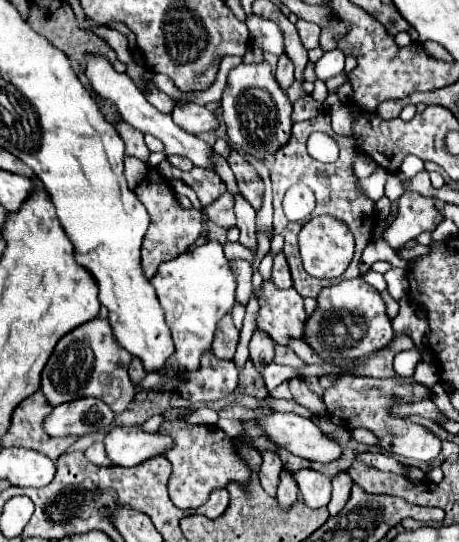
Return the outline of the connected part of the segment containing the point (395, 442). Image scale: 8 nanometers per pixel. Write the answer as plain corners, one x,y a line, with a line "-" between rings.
341,375
335,383
333,383
333,387
331,389
327,389
325,391
325,395
323,395
323,401
325,401
325,405
327,405
327,411
329,411
329,417
331,417
331,421
335,423
335,425
341,425
341,427
345,427
345,429
357,429
357,427
365,427
365,429
369,429
369,431
373,431
377,437
379,437
379,445
387,451
387,453
393,453
393,455
399,455
399,457
405,457
405,459
415,459
415,461
425,461
430,462
433,459
436,459
438,455
441,453
441,440
438,437
435,437
429,429
425,429
425,427
421,427
421,425
415,425
411,419
397,419
397,417
393,417
391,413
389,413
389,405
391,405
391,399
393,397
399,397
399,399
403,399
403,401
421,401
421,399
433,399
433,391
429,393
429,389
427,387
423,387
423,385
419,385
419,383
415,383
415,385
409,385
407,381
411,381
411,377
409,379
405,379
405,377
399,377
403,383
399,383
397,379
373,379
373,377
353,377
353,375

